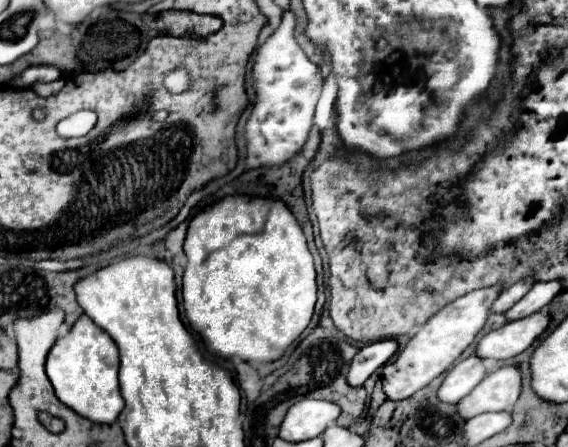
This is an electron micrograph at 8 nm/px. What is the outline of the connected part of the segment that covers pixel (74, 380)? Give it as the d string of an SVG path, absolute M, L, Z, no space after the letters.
M81 314L71 330L57 338L49 356L47 356L47 376L55 388L57 398L63 404L69 404L83 418L89 418L99 424L111 424L123 410L123 396L119 390L119 352L111 336L95 326L87 314Z

